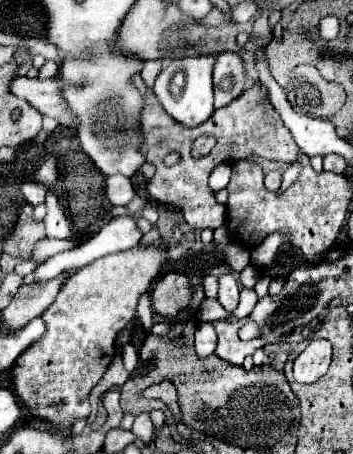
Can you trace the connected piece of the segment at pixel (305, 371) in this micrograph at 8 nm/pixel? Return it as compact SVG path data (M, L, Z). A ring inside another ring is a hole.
M312 341L308 351L298 355L294 361L294 379L298 383L314 383L318 381L330 367L332 347L328 341Z

